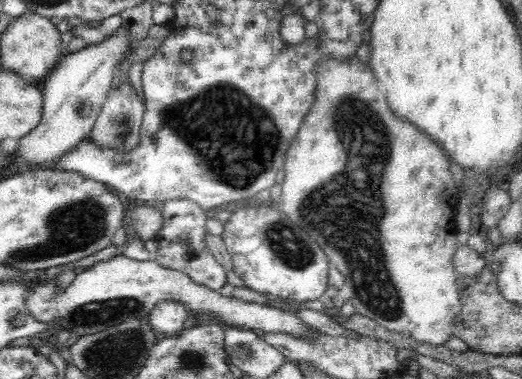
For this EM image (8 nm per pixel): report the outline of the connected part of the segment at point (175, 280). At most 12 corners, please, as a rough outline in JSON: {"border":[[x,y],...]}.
{"border":[[119,253],[65,290],[26,294],[72,338],[174,300],[230,327],[317,342],[293,312],[222,296],[154,258]]}

